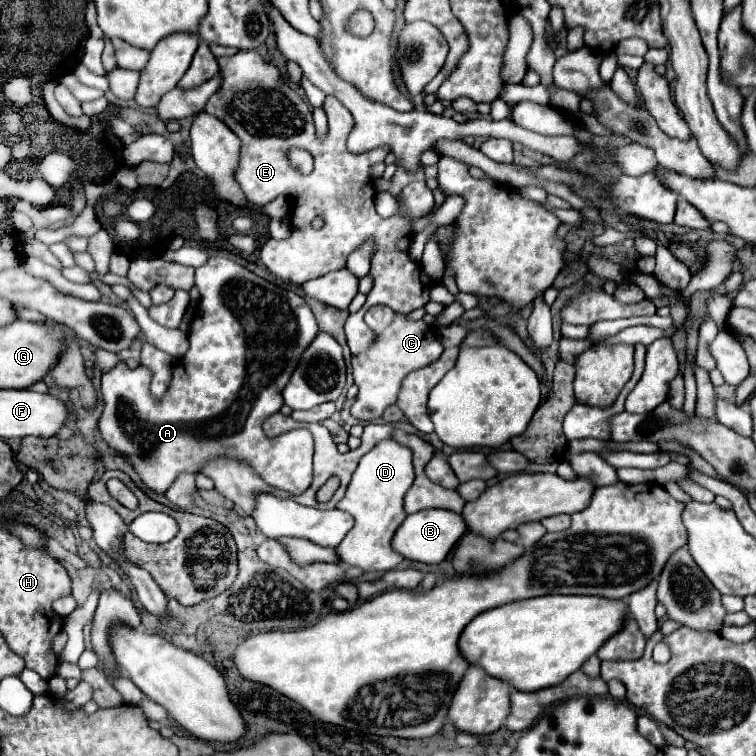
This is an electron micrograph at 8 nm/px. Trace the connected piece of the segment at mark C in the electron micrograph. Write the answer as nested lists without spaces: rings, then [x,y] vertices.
[[[386,305],[368,309],[364,321],[370,329],[374,329],[376,341],[370,345],[368,353],[352,357],[354,383],[358,385],[358,397],[352,405],[352,415],[362,421],[376,421],[382,417],[388,405],[396,403],[402,379],[410,371],[434,363],[444,349],[438,343],[432,327],[428,327],[424,321],[408,321],[404,315],[394,313]]]

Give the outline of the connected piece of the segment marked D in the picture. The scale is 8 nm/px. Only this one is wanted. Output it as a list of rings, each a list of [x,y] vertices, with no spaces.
[[[380,441],[370,453],[360,459],[360,465],[346,489],[344,499],[336,505],[354,517],[354,527],[336,547],[340,559],[346,565],[362,567],[364,571],[390,571],[404,561],[404,557],[392,549],[392,537],[406,519],[404,495],[412,483],[412,449],[406,445],[400,445],[396,441]]]

